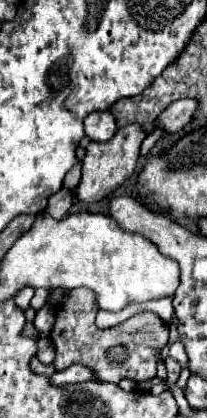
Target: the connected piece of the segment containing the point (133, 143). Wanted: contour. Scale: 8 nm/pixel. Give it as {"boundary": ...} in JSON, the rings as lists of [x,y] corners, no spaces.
{"boundary":[[[133,123],[133,125],[121,127],[115,133],[115,137],[109,141],[103,141],[103,143],[91,141],[87,147],[87,155],[83,159],[83,167],[81,167],[83,177],[81,177],[81,183],[77,185],[77,197],[83,201],[101,201],[109,193],[113,193],[119,185],[123,185],[123,181],[131,177],[137,167],[139,149],[145,137],[147,133],[143,131],[143,127],[139,123]]]}

